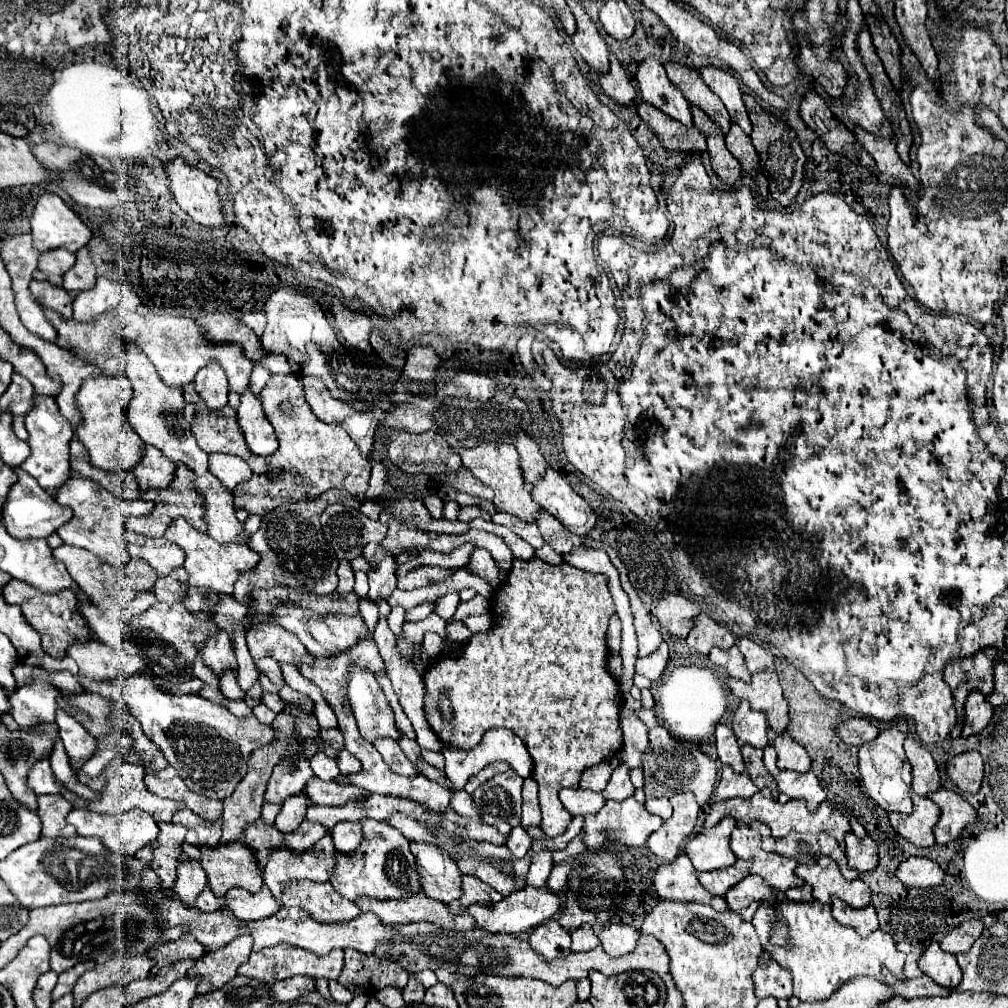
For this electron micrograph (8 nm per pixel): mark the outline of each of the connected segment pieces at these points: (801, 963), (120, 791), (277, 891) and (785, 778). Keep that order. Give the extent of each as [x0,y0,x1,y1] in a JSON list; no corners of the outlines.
[[752,899,904,1003],[88,763,184,823],[264,837,334,899],[764,747,826,811]]

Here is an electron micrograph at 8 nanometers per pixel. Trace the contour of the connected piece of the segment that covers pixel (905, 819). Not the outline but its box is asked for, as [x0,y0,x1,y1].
[888,795,938,847]

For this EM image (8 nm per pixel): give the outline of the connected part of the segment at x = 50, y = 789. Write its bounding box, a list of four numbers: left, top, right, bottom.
[28,759,60,795]

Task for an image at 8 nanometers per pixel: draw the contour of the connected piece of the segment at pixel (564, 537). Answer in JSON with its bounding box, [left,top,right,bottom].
[536,511,582,553]

